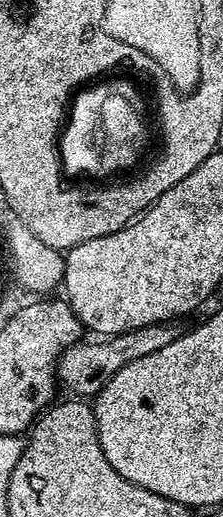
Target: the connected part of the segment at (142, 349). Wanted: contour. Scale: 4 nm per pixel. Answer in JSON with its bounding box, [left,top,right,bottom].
[58,320,182,399]

